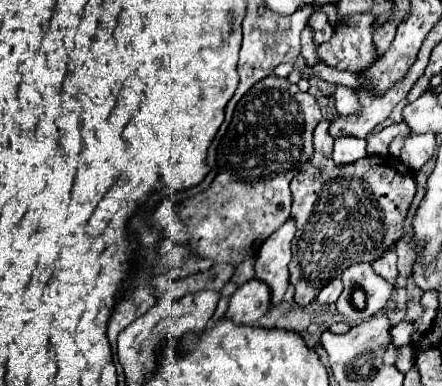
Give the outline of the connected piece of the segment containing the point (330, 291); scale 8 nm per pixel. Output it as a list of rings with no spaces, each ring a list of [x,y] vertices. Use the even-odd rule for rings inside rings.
[[[333,279],[333,281],[331,281],[329,285],[325,285],[325,289],[319,293],[317,301],[319,301],[319,303],[337,303],[341,291],[343,291],[341,279]]]

